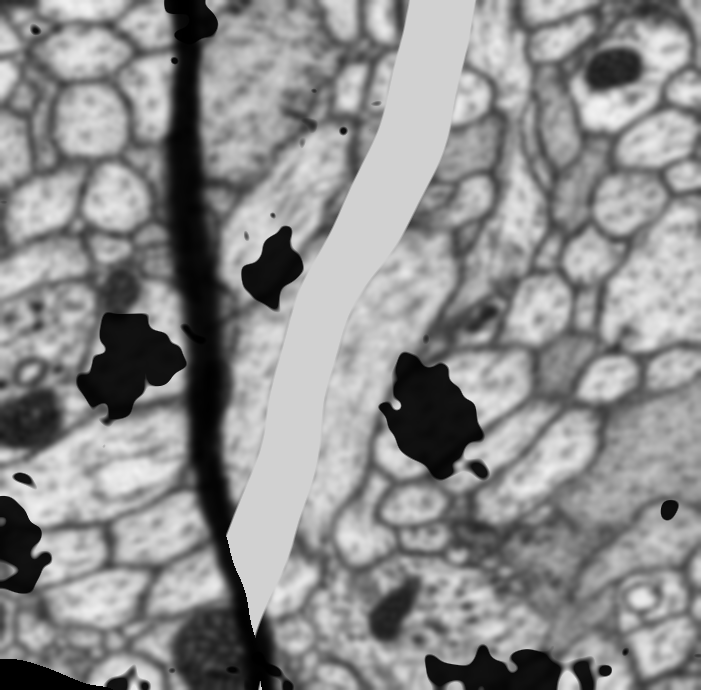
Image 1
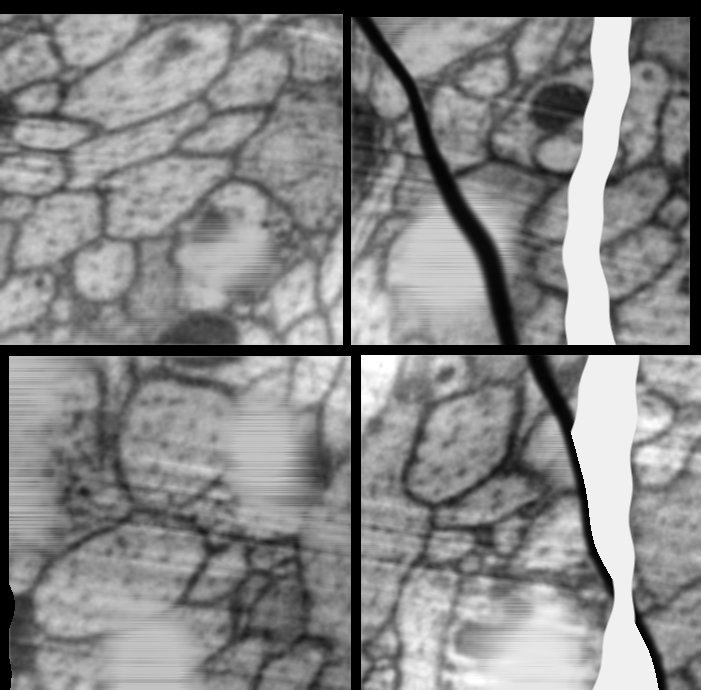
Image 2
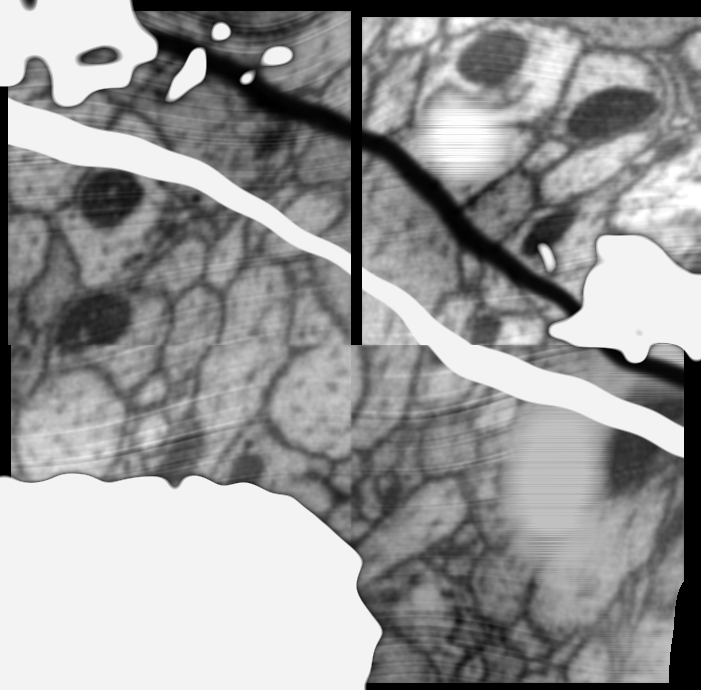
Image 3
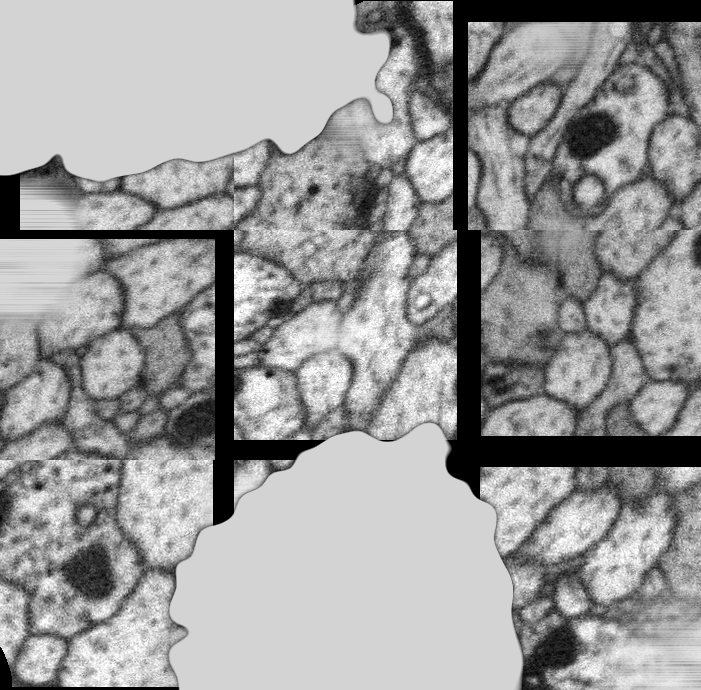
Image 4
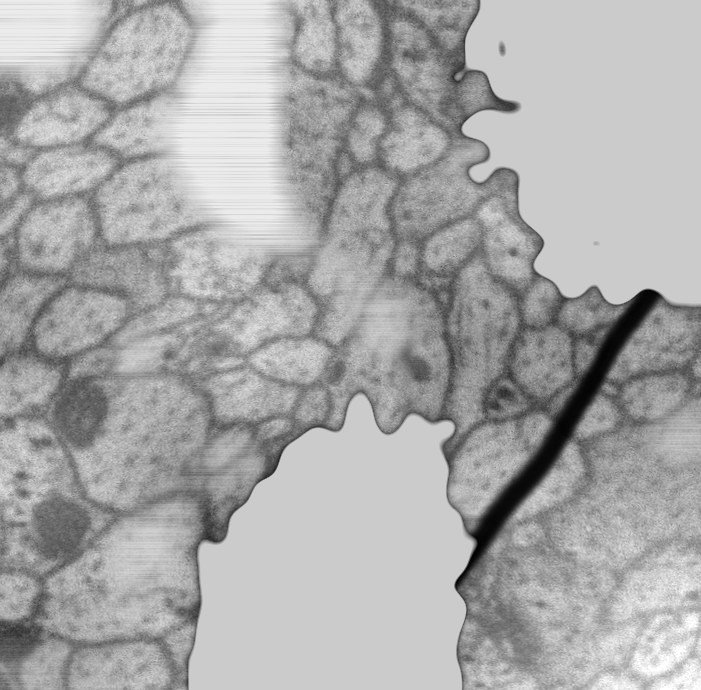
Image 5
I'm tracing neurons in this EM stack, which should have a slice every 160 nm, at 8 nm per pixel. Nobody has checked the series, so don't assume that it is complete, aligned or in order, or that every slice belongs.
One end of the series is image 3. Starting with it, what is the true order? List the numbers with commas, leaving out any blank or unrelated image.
3, 2, 4, 1, 5

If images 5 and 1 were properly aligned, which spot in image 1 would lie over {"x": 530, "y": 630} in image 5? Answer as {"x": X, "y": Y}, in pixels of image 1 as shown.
{"x": 543, "y": 580}

